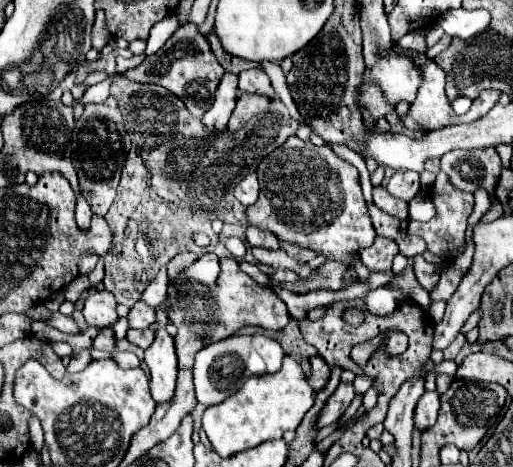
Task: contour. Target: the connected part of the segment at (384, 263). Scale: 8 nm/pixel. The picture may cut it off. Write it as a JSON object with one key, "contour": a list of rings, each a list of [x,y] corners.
{"contour":[[[377,237],[371,247],[359,249],[359,257],[369,267],[369,271],[391,269],[391,261],[395,255],[397,255],[397,243],[387,237]]]}

